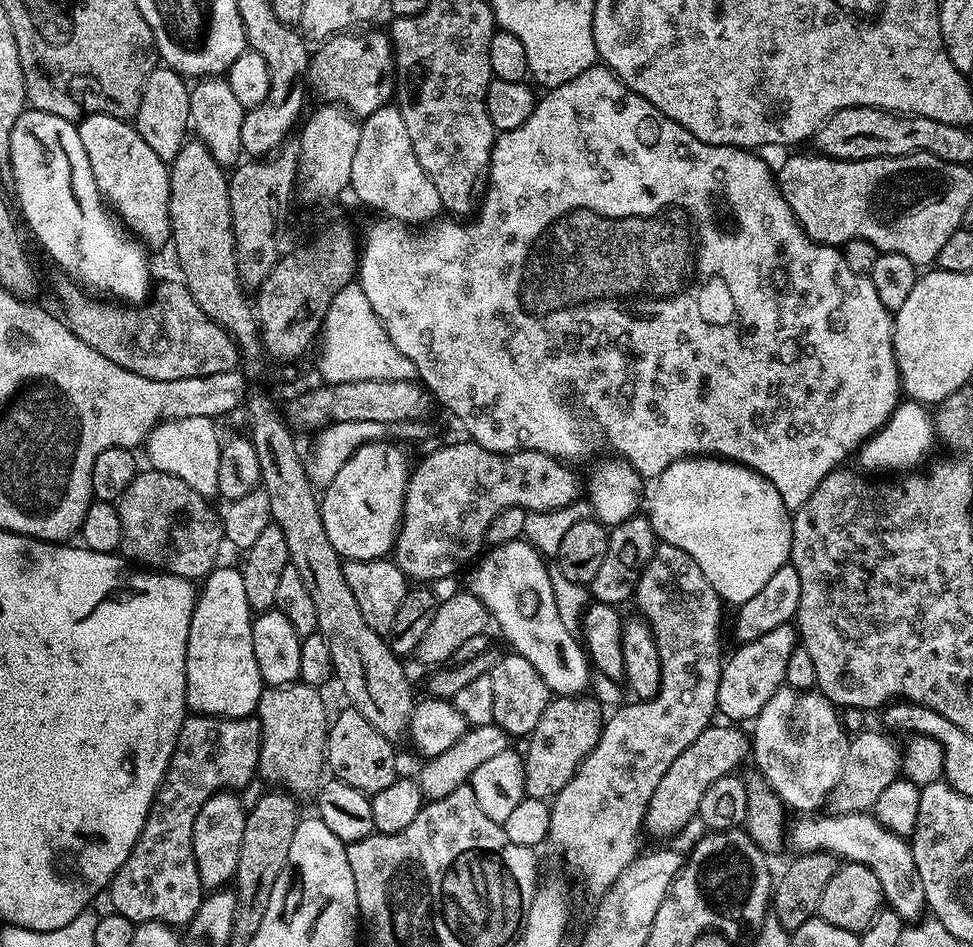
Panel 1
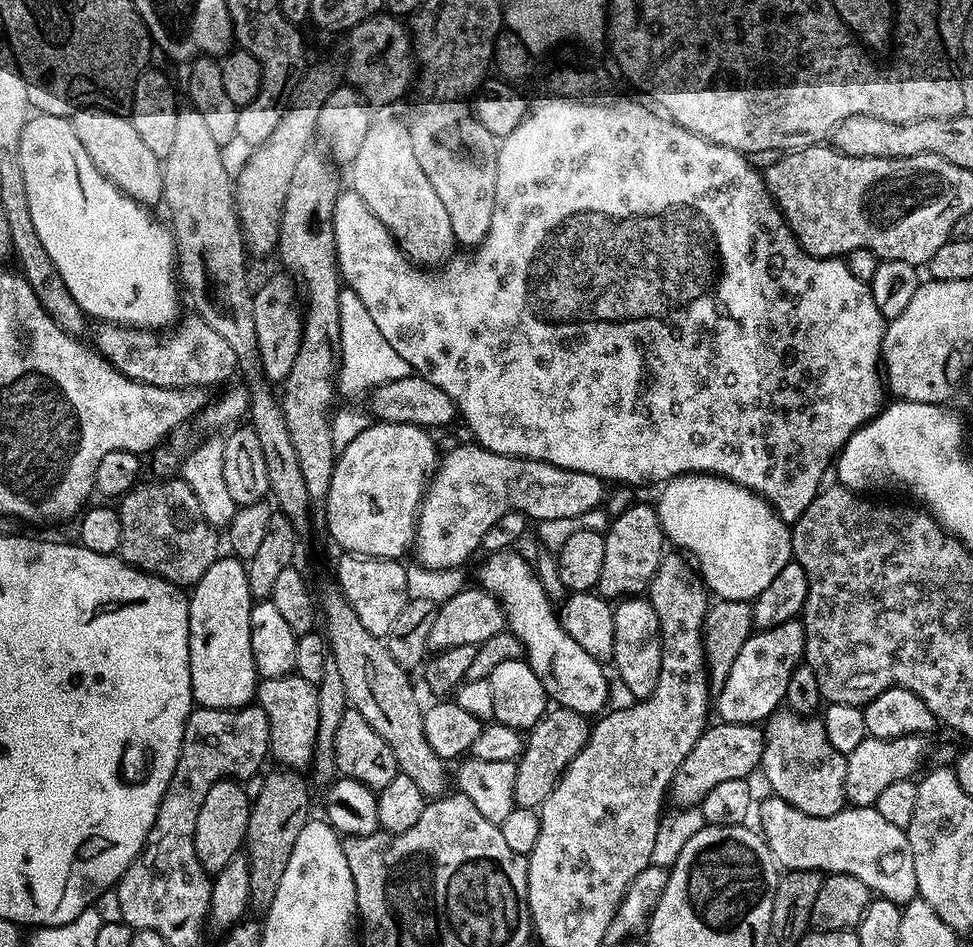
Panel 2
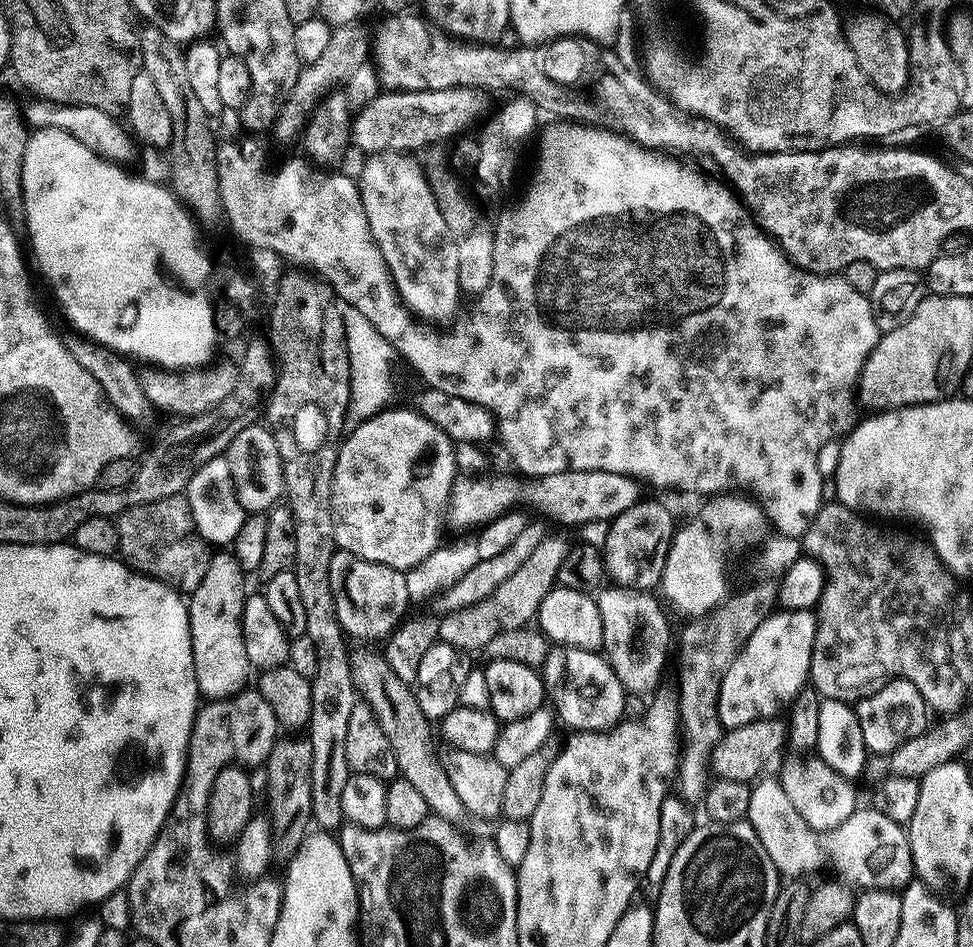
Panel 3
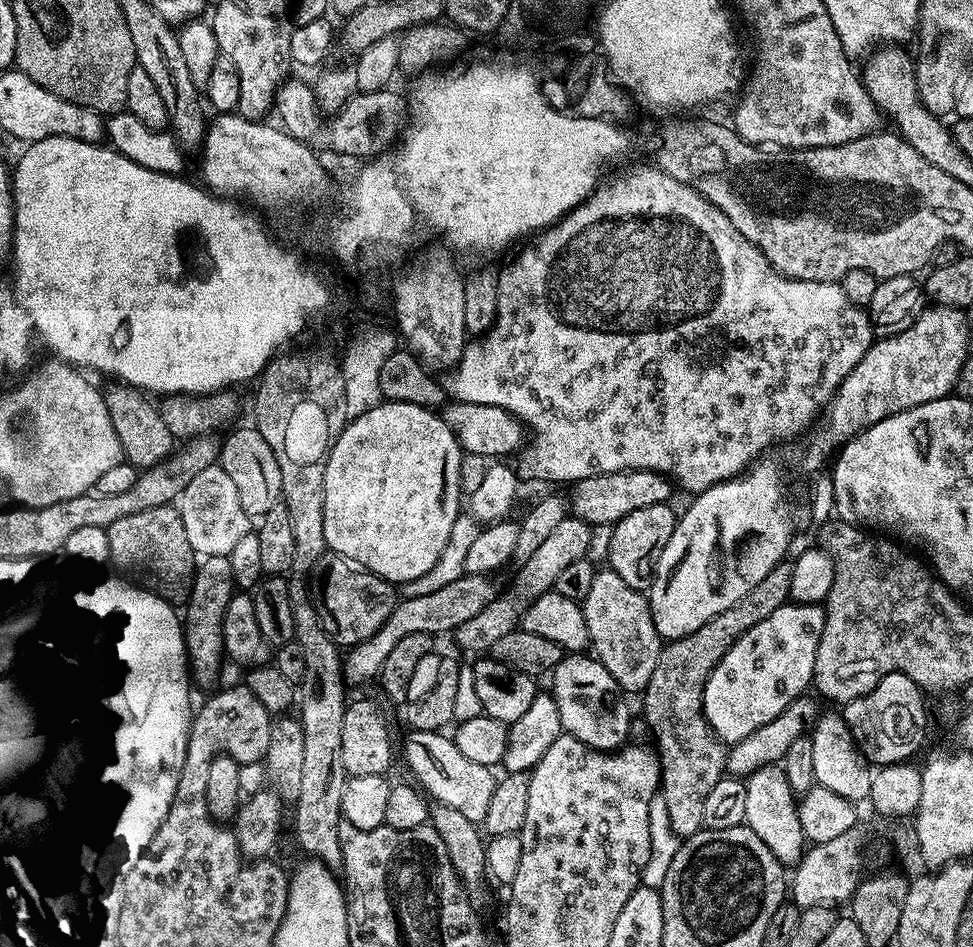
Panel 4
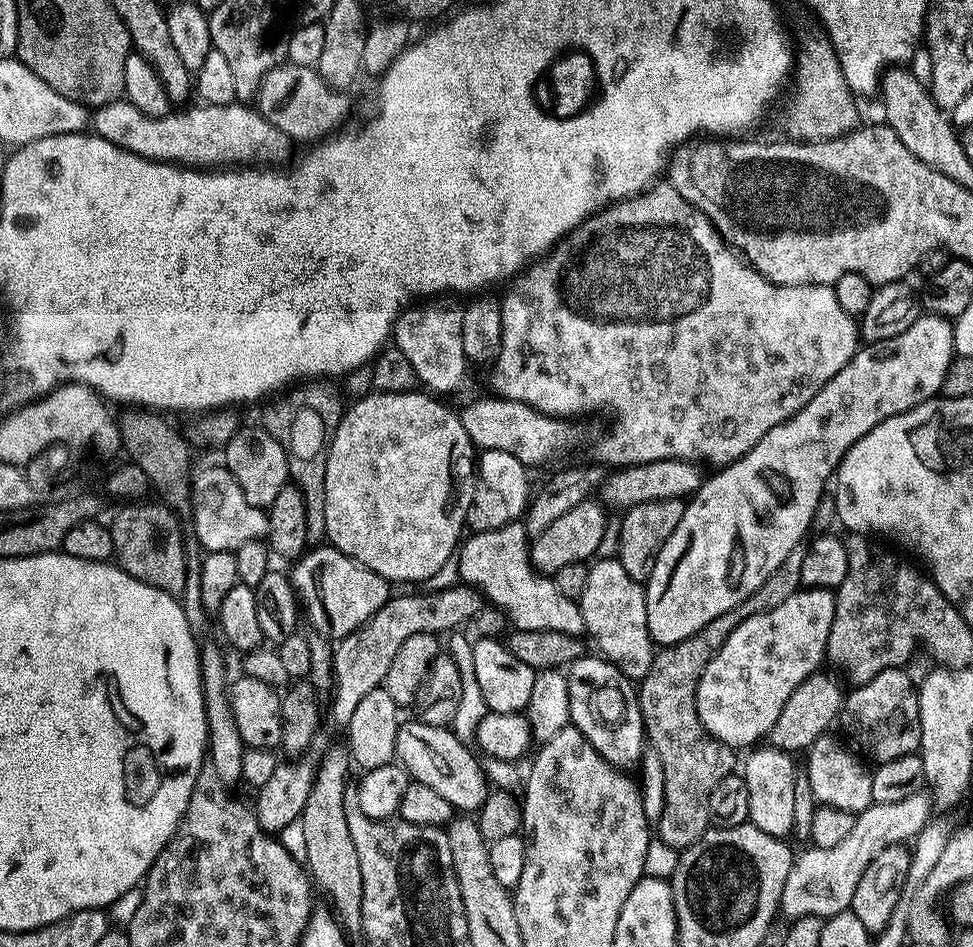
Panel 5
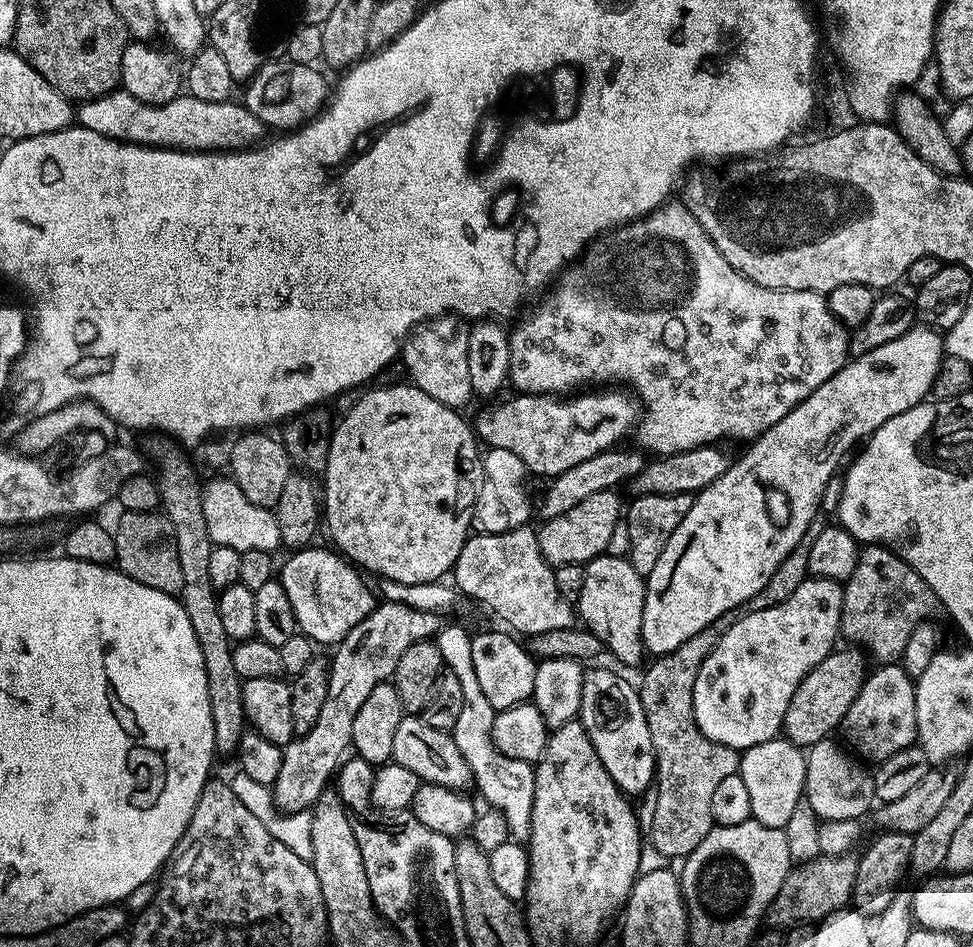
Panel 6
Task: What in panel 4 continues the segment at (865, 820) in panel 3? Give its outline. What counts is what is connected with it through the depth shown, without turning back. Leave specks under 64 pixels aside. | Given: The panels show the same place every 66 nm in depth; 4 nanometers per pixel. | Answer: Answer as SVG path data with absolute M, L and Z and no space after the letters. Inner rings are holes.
M783 767L760 768L753 776L747 777L744 824L750 830L754 830L754 834L758 834L762 842L766 842L766 846L770 846L774 858L778 858L781 864L785 866L799 864L806 851L806 841L800 825L798 804L790 795L787 774Z

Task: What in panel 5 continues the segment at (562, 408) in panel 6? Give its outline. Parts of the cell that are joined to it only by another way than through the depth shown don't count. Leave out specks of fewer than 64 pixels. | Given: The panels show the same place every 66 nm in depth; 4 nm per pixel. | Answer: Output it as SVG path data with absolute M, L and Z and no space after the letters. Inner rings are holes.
M487 394L481 400L459 409L458 415L466 434L470 434L477 449L502 450L517 456L525 466L548 464L567 452L572 452L584 440L584 428L572 418L548 416L529 404L506 400L503 396Z

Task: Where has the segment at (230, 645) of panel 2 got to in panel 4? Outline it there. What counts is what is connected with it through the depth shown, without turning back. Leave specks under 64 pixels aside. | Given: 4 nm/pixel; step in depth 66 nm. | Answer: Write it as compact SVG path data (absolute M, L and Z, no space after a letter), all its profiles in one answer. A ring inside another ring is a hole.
M206 556L199 561L198 567L196 569L196 575L192 582L192 590L188 594L188 599L186 601L186 607L188 607L188 620L186 616L186 627L184 629L184 642L188 645L188 659L190 661L190 672L194 677L195 683L196 680L200 684L212 684L220 676L220 656L225 655L224 651L224 635L222 634L222 622L224 621L224 615L226 614L226 606L230 602L230 598L234 595L234 581L232 579L232 567L226 556Z

